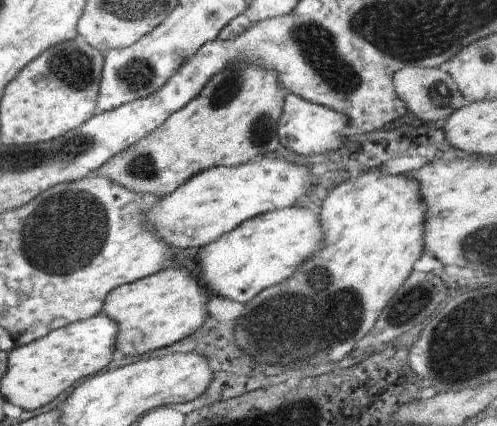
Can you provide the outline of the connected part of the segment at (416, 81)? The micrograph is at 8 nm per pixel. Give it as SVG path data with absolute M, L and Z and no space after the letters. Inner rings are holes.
M404 67L393 74L393 83L398 96L405 102L407 110L415 114L418 122L447 120L454 111L470 103L460 92L450 73L446 72L444 68Z

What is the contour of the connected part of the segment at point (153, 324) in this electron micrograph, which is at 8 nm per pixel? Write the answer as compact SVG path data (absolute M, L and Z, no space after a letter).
M169 268L110 291L102 312L118 325L115 340L120 352L127 357L142 356L197 331L207 317L205 304L209 297L207 288L200 284L193 270Z

